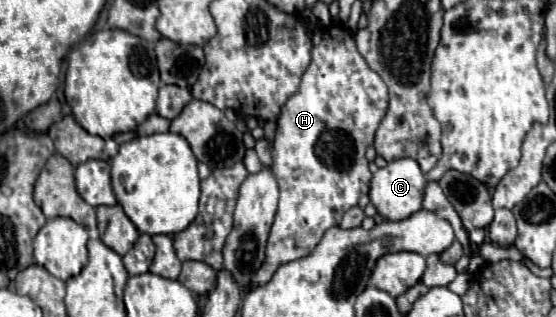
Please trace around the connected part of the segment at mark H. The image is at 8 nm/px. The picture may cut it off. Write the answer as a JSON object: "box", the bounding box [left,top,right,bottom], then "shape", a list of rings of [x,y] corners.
{"box":[249,25,387,289],"shape":[[[337,25],[329,27],[323,33],[321,43],[315,45],[311,51],[311,63],[301,77],[297,93],[293,93],[287,99],[277,119],[277,133],[271,153],[273,153],[273,171],[277,175],[281,197],[269,233],[265,261],[249,281],[249,289],[257,285],[265,285],[281,265],[311,255],[317,243],[321,241],[323,233],[331,227],[337,227],[343,213],[349,211],[349,207],[357,205],[361,193],[369,191],[367,183],[371,179],[371,171],[369,171],[369,161],[365,159],[365,149],[373,143],[373,135],[385,113],[387,113],[387,87],[383,79],[367,67],[349,31]]]}

